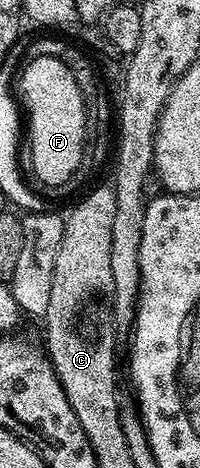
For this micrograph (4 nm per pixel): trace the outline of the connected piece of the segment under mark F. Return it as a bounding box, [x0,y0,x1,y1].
[19,56,88,188]

